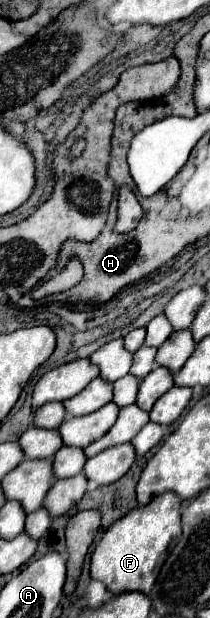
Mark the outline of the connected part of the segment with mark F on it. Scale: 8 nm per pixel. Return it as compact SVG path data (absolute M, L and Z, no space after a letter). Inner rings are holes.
M167 491L155 497L149 505L131 509L125 517L115 521L91 553L91 577L105 583L113 593L141 591L151 593L155 583L155 567L159 557L181 537L181 499L179 495Z

